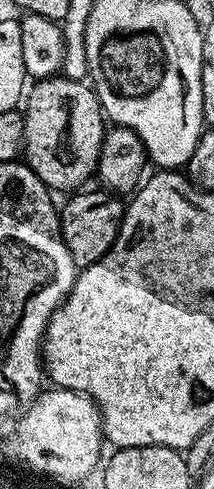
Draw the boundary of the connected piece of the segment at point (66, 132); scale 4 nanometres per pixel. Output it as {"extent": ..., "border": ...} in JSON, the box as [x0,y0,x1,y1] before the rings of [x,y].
{"extent":[22,75,106,191],"border":[[[57,75],[54,77],[45,77],[37,80],[36,85],[27,90],[26,100],[22,105],[22,112],[24,115],[24,152],[22,154],[23,160],[32,168],[34,175],[38,175],[38,179],[42,179],[42,183],[47,185],[49,190],[57,191],[56,189],[72,189],[68,191],[76,191],[84,185],[88,180],[93,180],[96,172],[96,164],[100,158],[100,152],[102,151],[102,143],[104,142],[104,135],[106,132],[106,118],[103,109],[100,108],[100,101],[96,97],[96,92],[92,90],[91,84],[84,81],[75,81],[69,77],[63,75]]]}

